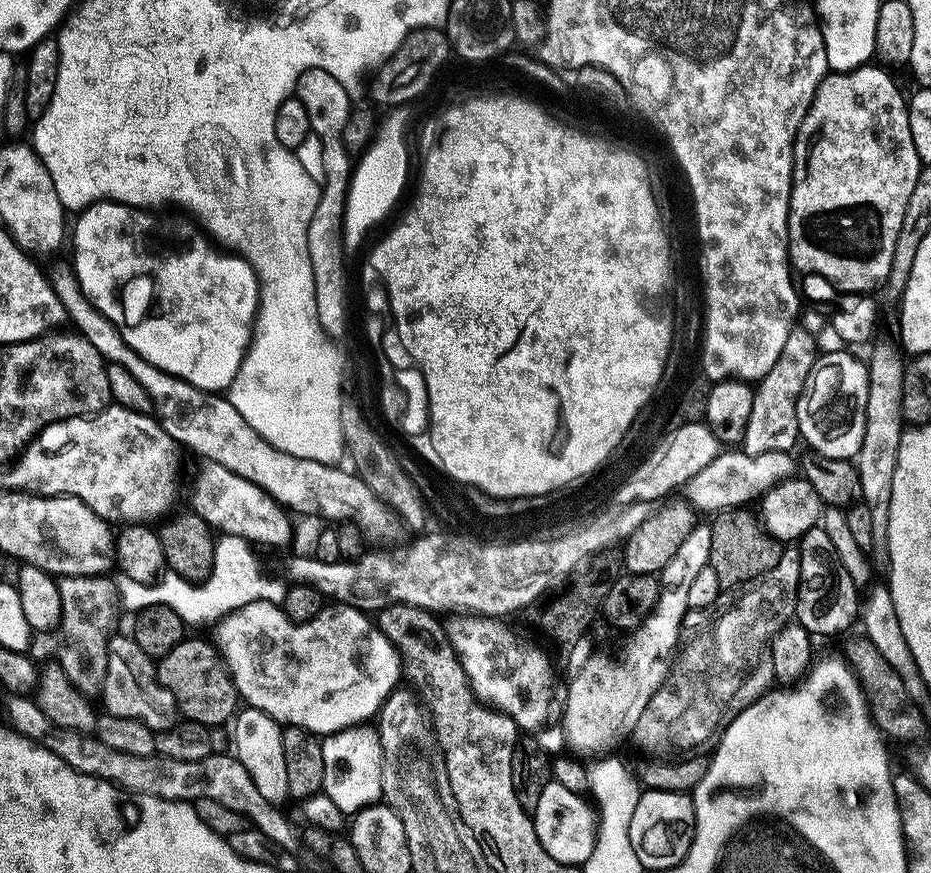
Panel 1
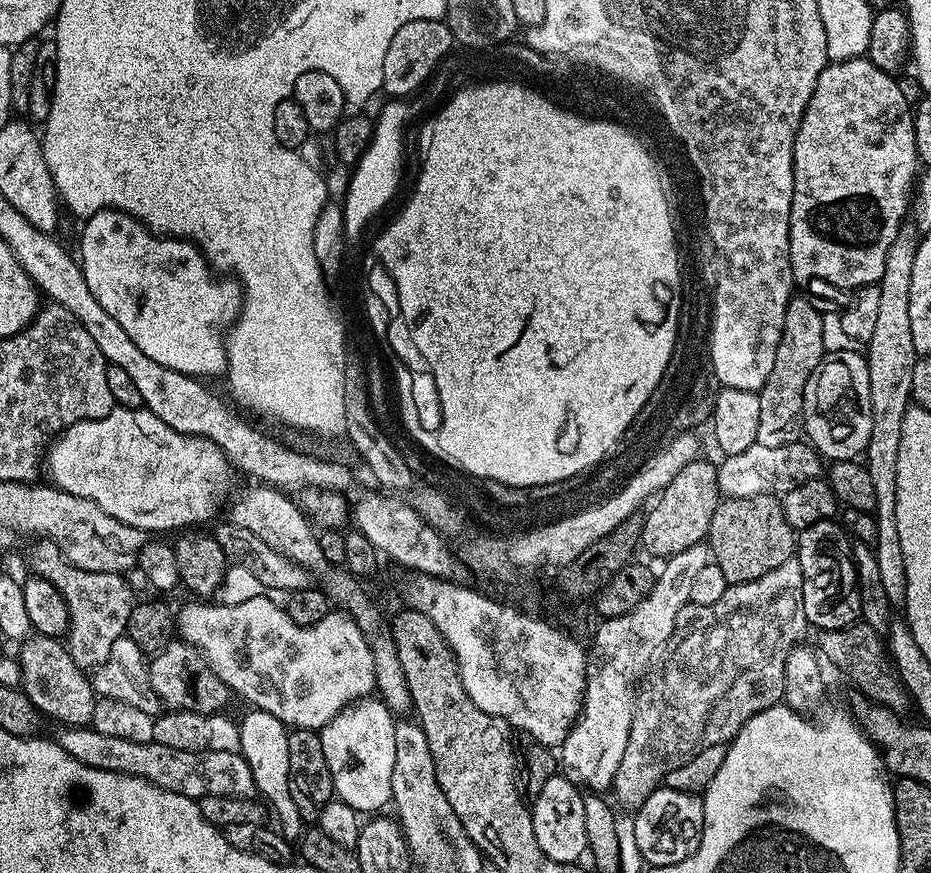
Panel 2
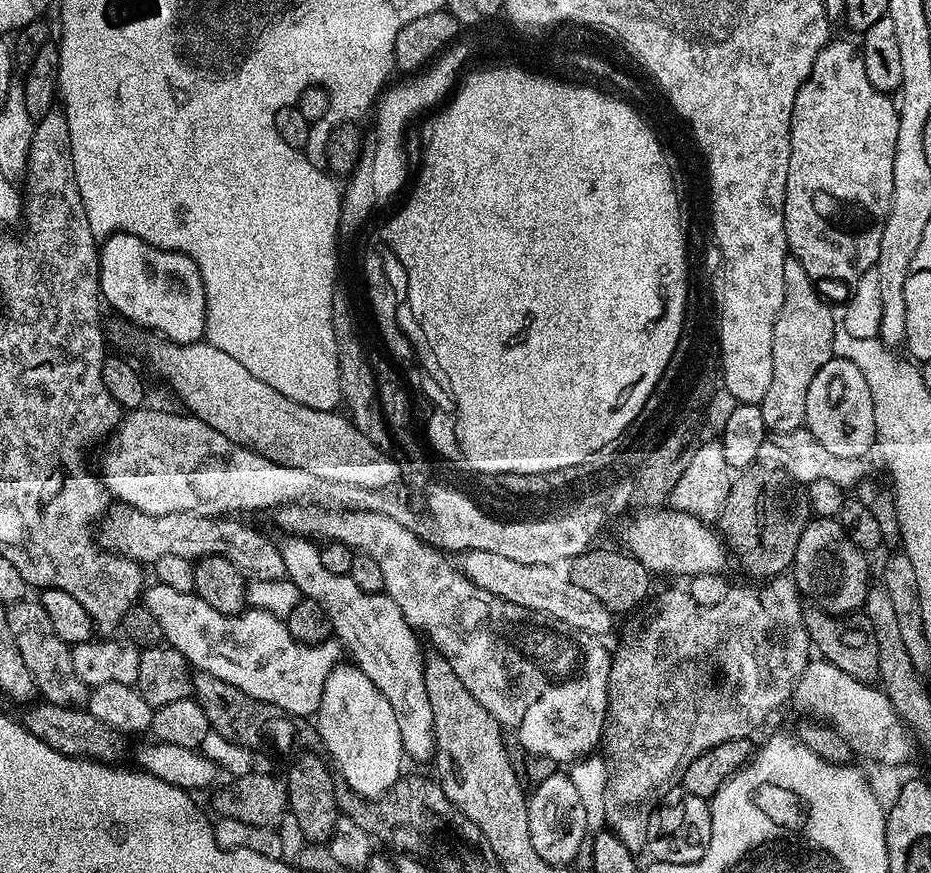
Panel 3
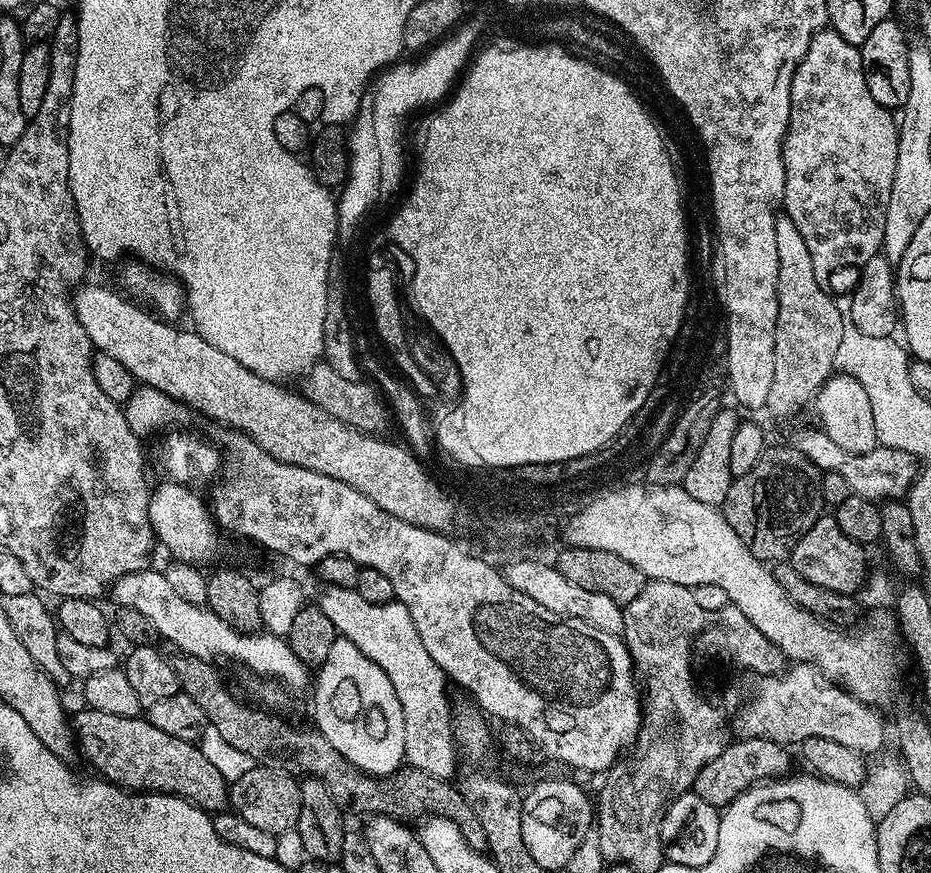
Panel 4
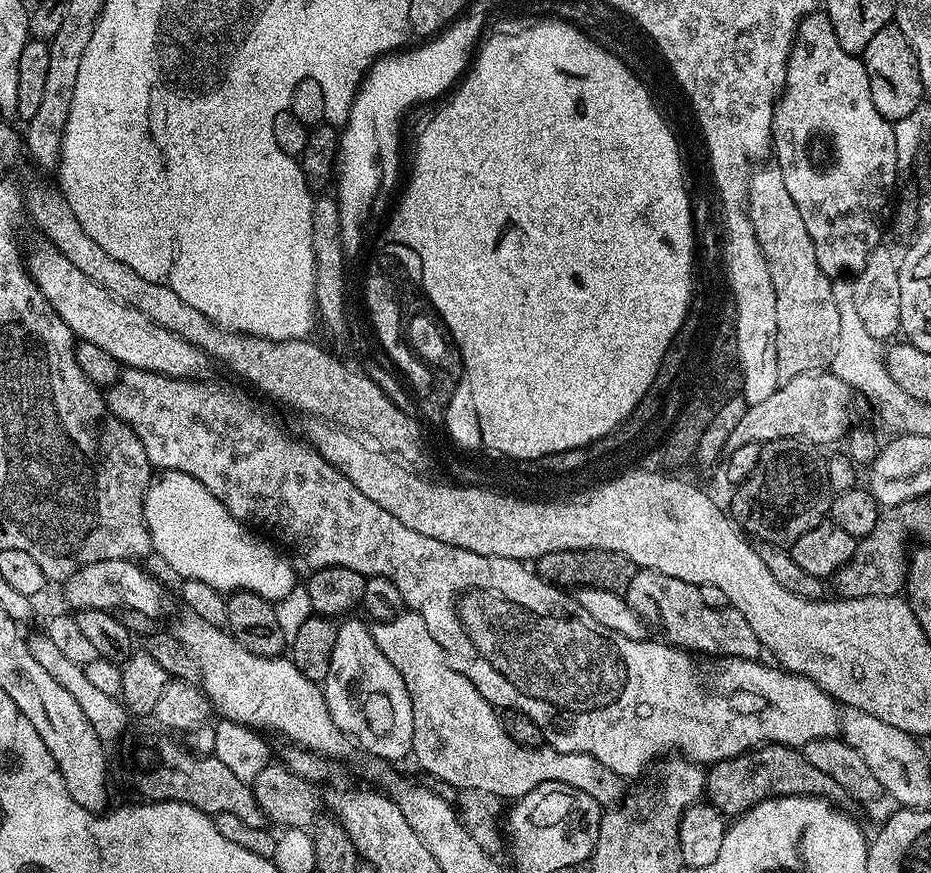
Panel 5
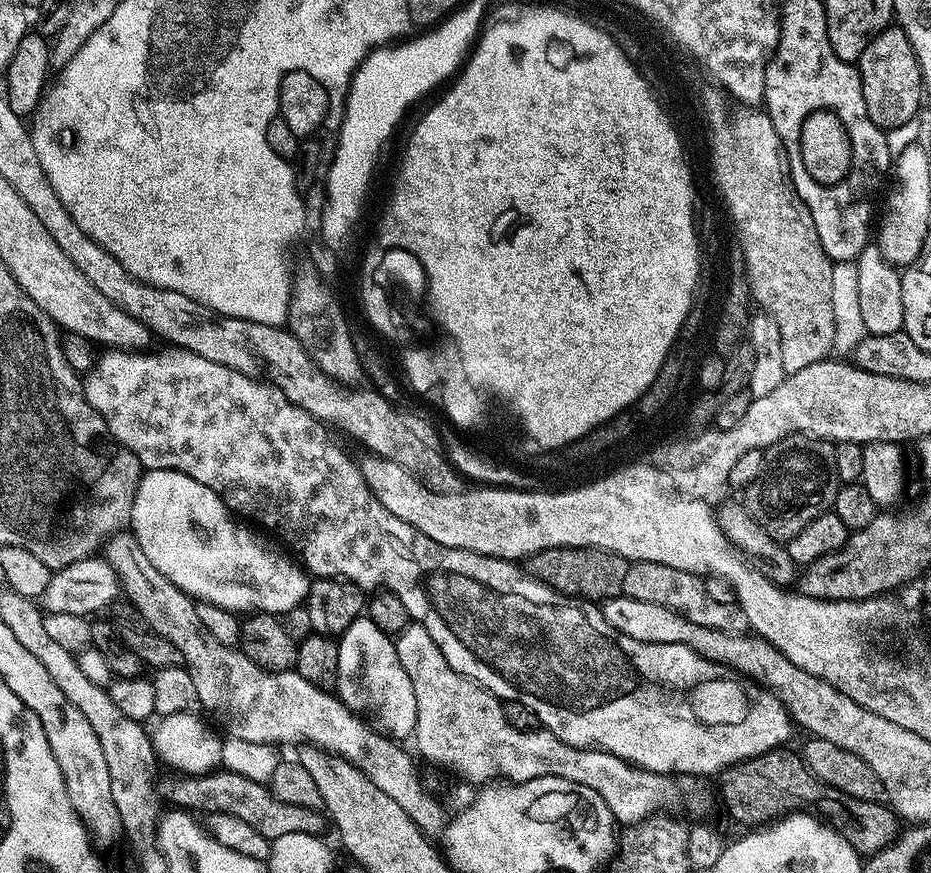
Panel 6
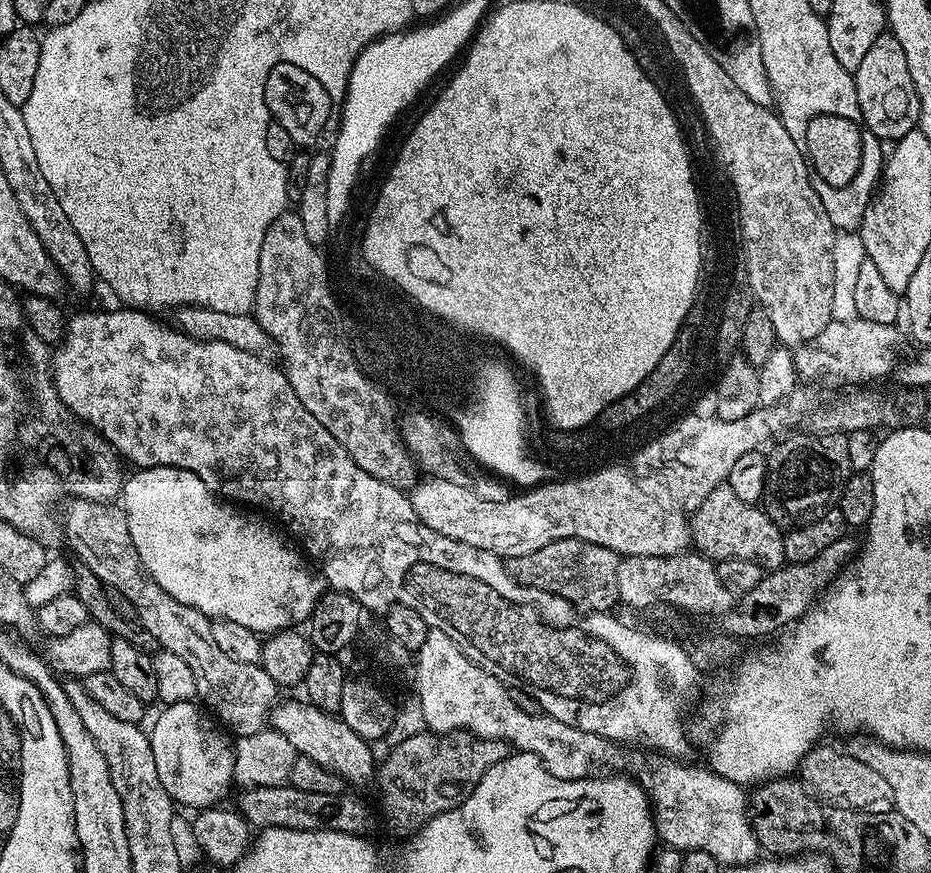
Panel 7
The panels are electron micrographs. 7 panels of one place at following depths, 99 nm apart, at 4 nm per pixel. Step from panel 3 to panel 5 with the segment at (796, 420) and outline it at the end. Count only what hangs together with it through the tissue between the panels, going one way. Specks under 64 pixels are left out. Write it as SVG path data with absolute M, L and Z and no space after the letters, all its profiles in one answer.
M775 163L757 167L748 179L747 211L770 268L770 282L774 282L778 374L787 378L827 369L838 346L838 306L834 302L833 281L818 266L810 230L806 230L806 222L802 222L802 214L798 214L798 206L794 206L794 198L790 198L790 190L786 190Z

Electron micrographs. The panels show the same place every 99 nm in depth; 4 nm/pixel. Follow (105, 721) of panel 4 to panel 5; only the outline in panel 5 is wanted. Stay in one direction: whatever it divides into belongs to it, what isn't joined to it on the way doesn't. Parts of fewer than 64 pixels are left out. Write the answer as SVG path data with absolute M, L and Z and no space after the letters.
M179 739L156 740L153 744L144 744L136 752L136 761L132 764L132 780L148 802L182 802L202 810L215 818L218 814L235 814L249 826L265 827L264 811L252 793L252 785L243 775L232 773L232 768L216 754L197 754L191 748L180 744Z

